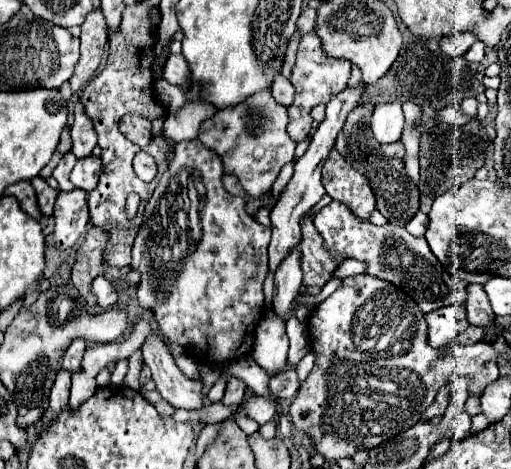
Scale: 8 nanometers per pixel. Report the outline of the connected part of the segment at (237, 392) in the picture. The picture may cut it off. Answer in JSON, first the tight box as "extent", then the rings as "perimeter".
{"extent":[222,378,246,406],"perimeter":[[[228,378],[228,386],[226,386],[226,394],[224,394],[224,398],[222,398],[222,402],[226,404],[226,406],[230,406],[230,404],[240,404],[242,402],[242,398],[244,398],[244,390],[246,390],[246,384],[242,382],[242,380],[238,380],[238,378]]]}

